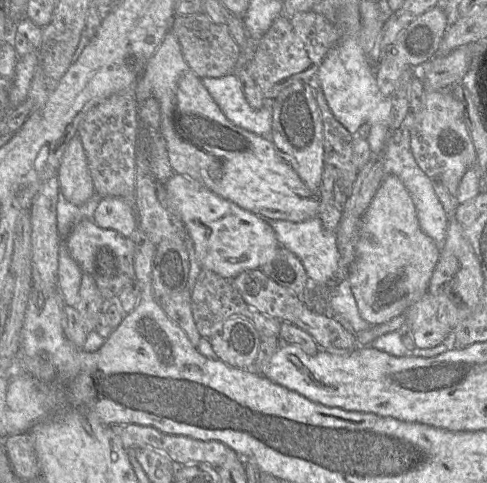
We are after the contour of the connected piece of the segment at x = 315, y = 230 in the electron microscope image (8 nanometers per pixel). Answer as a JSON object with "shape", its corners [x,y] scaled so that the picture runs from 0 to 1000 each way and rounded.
{"shape":[[[651,449],[620,460],[548,458],[561,472],[575,507],[593,516],[618,538],[641,584],[667,588],[692,573],[698,526],[692,511],[690,478],[671,478]]]}

